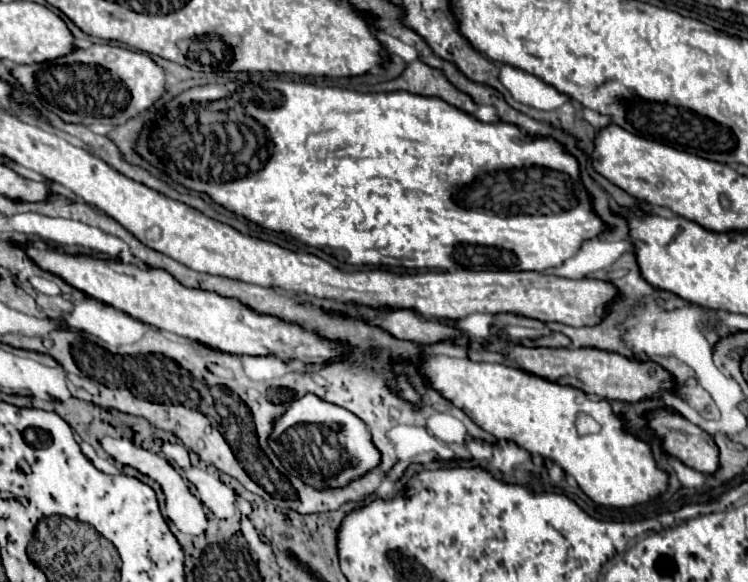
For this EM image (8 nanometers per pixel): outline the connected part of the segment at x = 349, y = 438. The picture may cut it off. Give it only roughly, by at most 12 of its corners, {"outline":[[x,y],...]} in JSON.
{"outline":[[316,395],[268,443],[292,475],[344,487],[380,463],[368,427]]}

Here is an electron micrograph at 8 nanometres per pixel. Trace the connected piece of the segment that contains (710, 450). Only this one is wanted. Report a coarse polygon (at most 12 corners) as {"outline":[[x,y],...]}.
{"outline":[[666,409],[648,429],[668,455],[714,473],[718,447],[706,431]]}

